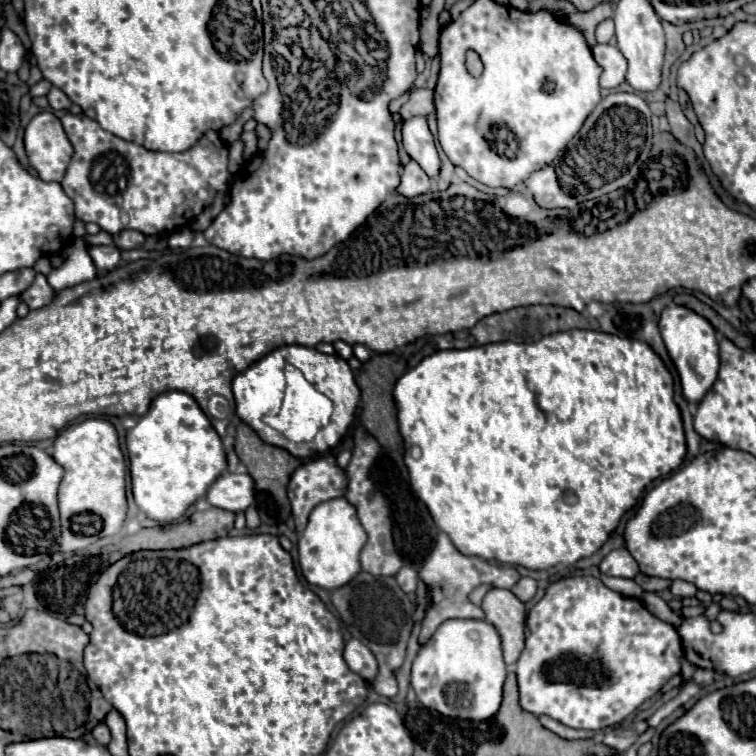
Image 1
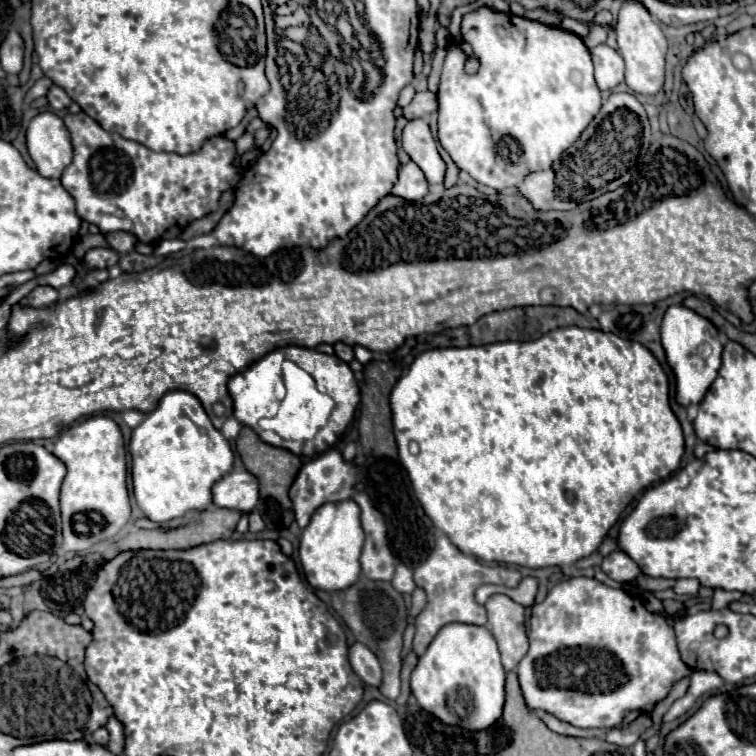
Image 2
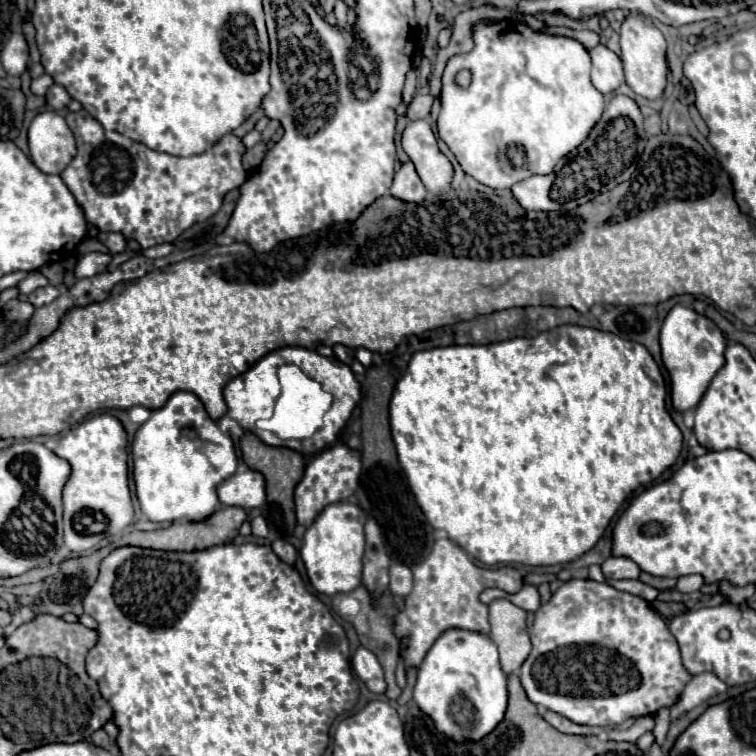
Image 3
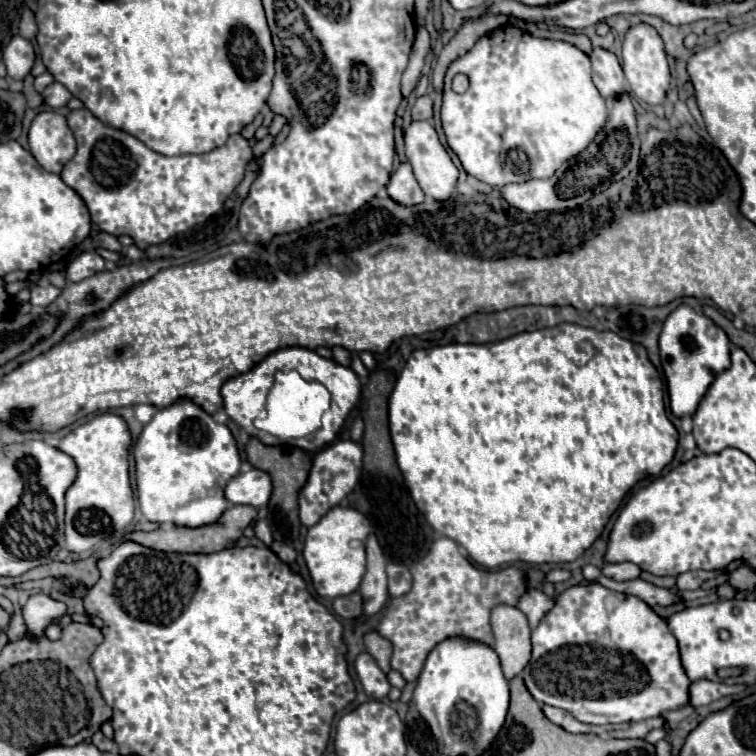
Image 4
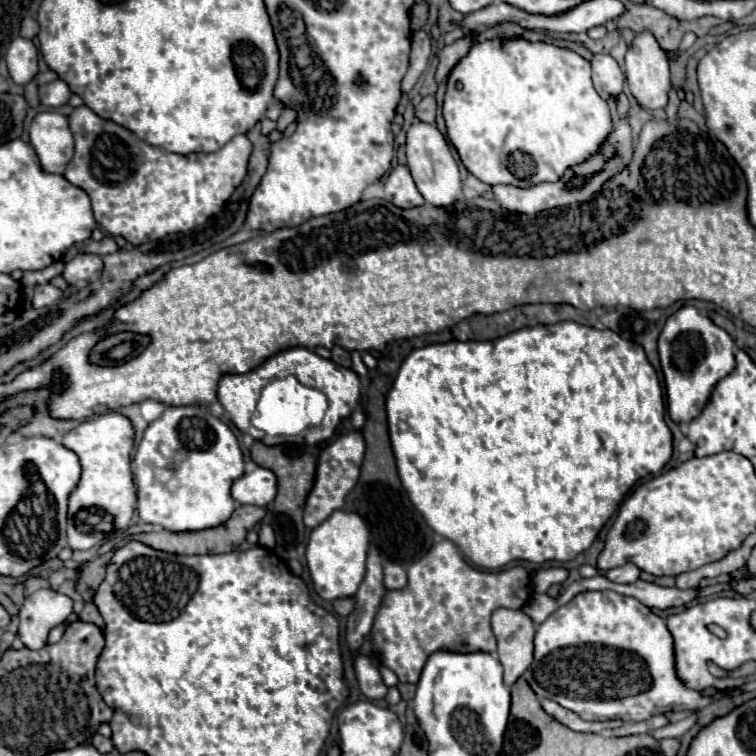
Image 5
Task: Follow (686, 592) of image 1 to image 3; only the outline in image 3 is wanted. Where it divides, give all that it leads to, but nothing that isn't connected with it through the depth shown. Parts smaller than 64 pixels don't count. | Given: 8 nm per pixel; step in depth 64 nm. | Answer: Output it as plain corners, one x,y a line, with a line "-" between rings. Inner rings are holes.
700,574
682,576
682,578
678,578
676,590
680,590
680,592
696,592
696,590
700,590
702,584
704,584
704,578

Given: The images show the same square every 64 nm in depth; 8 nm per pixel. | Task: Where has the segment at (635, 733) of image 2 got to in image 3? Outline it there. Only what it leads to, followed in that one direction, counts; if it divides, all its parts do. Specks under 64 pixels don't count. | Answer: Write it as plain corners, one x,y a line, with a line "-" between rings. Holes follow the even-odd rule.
644,716
638,718
628,730
610,730
608,738
610,740
624,740
624,742
636,742
644,732
650,732
654,728
654,718
652,716

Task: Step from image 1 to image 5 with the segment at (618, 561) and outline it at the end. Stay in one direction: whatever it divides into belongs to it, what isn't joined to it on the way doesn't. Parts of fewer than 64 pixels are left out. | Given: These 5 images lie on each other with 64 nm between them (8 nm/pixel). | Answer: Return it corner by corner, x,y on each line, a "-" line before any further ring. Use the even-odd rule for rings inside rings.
624,564
624,566
618,566
618,568
612,568
606,572
606,578
612,580
612,582
618,582
618,584
630,584
630,582
636,582
640,576
640,570
634,566
634,564

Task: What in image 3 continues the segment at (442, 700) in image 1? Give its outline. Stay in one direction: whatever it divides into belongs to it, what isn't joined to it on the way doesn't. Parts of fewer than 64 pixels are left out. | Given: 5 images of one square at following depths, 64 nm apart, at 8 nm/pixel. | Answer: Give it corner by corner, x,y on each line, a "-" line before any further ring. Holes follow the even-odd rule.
446,630
418,668
414,702
432,718
438,732
456,744
488,736
502,722
508,706
506,674
500,668
498,650
490,636
468,630

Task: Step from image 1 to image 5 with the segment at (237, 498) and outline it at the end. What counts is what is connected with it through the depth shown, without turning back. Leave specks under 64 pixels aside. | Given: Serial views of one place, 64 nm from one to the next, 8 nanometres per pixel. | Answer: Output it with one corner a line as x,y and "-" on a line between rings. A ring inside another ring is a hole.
256,468
232,484
232,496
240,504
266,506
276,498
276,476
268,468

